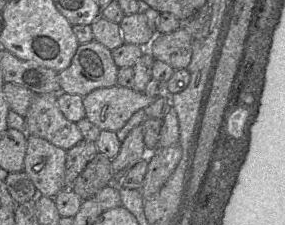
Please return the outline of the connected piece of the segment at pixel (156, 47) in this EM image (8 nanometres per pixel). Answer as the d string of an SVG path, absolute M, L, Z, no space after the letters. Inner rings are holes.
M183 26L170 33L157 34L147 51L155 60L170 65L174 70L185 69L192 55L191 36Z

